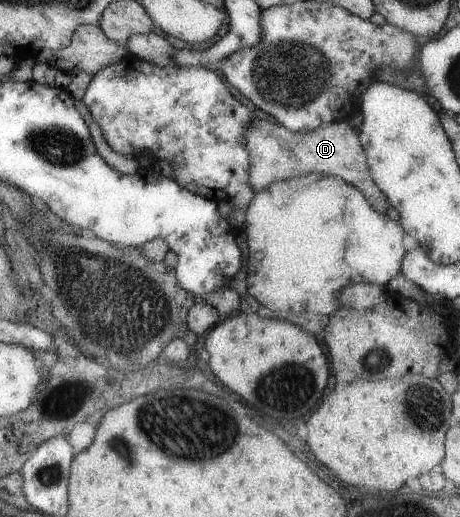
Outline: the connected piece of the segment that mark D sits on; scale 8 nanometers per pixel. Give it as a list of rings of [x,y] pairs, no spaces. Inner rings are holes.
[[[254,115],[247,122],[243,132],[243,147],[249,154],[247,179],[253,193],[260,192],[274,181],[285,181],[308,173],[332,175],[351,184],[371,204],[371,207],[385,215],[390,205],[386,196],[370,176],[369,166],[362,150],[356,128],[346,121],[334,121],[307,133],[286,130],[280,124],[258,119]]]

